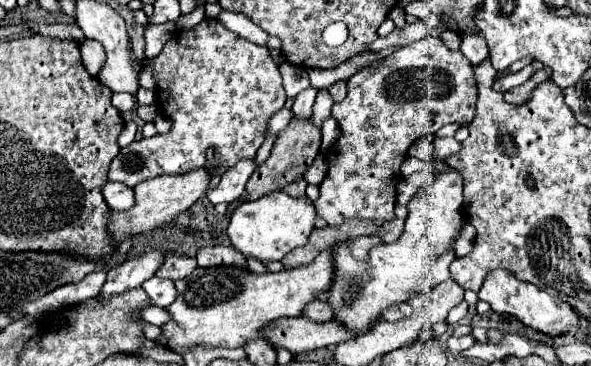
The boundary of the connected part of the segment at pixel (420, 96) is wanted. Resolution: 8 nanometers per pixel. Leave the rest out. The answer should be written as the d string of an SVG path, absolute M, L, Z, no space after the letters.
M425 36L387 56L375 70L359 70L347 80L347 98L333 104L333 116L339 120L341 136L327 152L329 170L319 186L319 198L313 202L317 214L329 224L339 226L345 220L391 222L395 218L395 194L401 180L399 166L415 138L435 134L445 124L469 124L475 116L475 82L471 82L471 62L461 52L449 50L439 36Z

